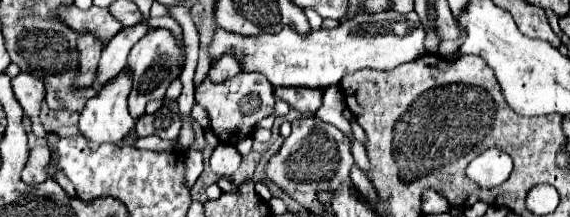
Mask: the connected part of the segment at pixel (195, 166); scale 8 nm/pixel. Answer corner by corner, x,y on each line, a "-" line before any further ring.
189,149
184,158
185,183
192,187
204,169
203,157
200,151

